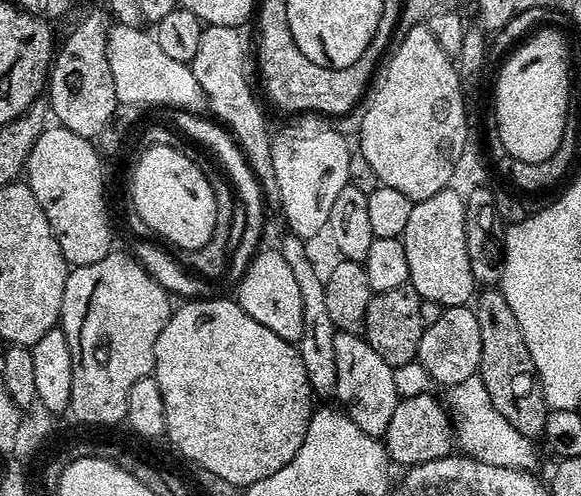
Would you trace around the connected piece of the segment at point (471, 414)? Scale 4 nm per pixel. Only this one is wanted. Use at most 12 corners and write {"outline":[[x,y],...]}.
{"outline":[[480,376],[450,388],[458,446],[534,470],[534,442],[491,403]]}

